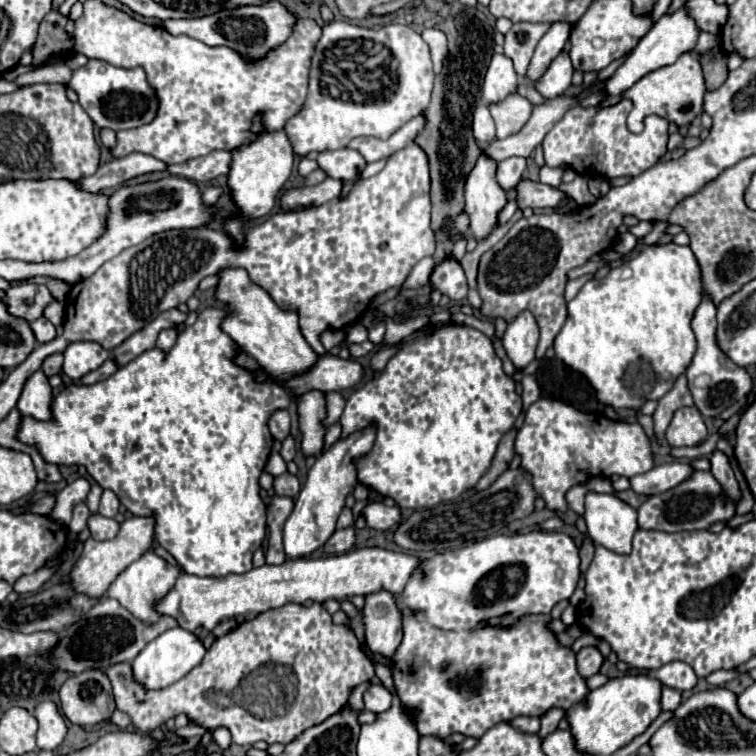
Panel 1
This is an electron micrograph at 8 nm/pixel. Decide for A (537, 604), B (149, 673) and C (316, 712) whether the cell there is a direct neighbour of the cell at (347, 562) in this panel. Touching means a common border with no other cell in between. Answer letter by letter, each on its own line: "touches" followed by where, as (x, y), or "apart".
A: touches (409, 576)
B: touches (185, 628)
C: touches (270, 609)

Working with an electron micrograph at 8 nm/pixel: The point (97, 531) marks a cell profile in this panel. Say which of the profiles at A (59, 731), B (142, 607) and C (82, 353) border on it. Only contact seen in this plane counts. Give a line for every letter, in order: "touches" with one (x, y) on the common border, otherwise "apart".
A: apart
B: apart
C: apart

